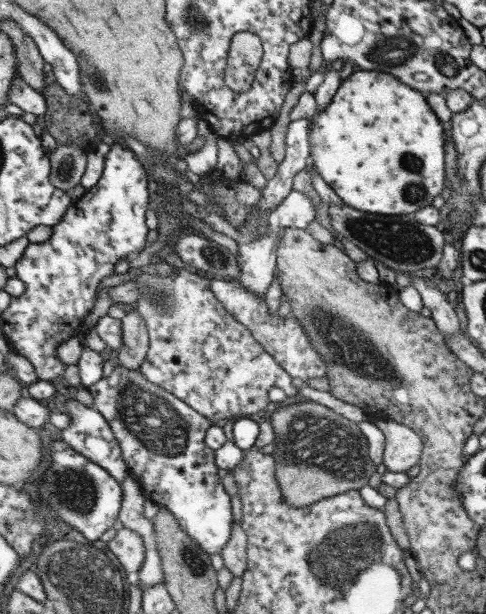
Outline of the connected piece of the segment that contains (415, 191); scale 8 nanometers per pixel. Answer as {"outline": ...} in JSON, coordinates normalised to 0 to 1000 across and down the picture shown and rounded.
{"outline":[[[728,111],[693,142],[679,171],[642,189],[634,221],[636,259],[648,272],[648,282],[683,305],[702,331],[749,347],[850,349],[887,334],[889,322],[909,308],[916,285],[909,217],[909,199],[893,191],[889,178],[860,148],[811,132],[802,122]]]}

